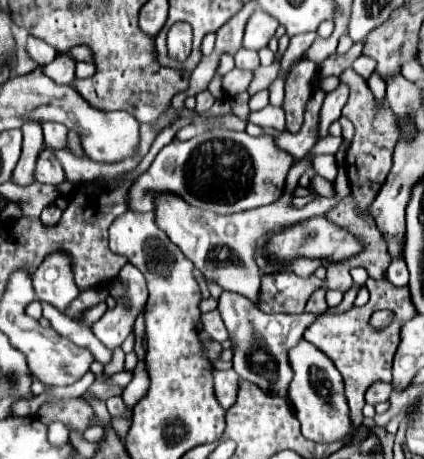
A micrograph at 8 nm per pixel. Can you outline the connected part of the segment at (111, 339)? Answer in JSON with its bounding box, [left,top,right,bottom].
[92,263,148,349]

